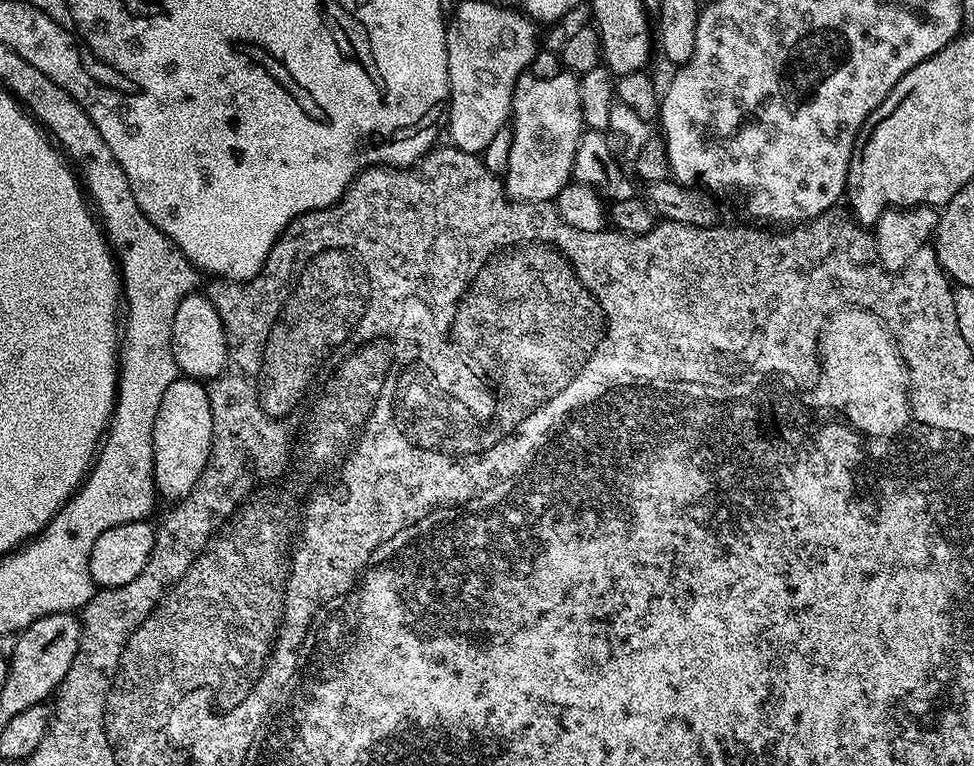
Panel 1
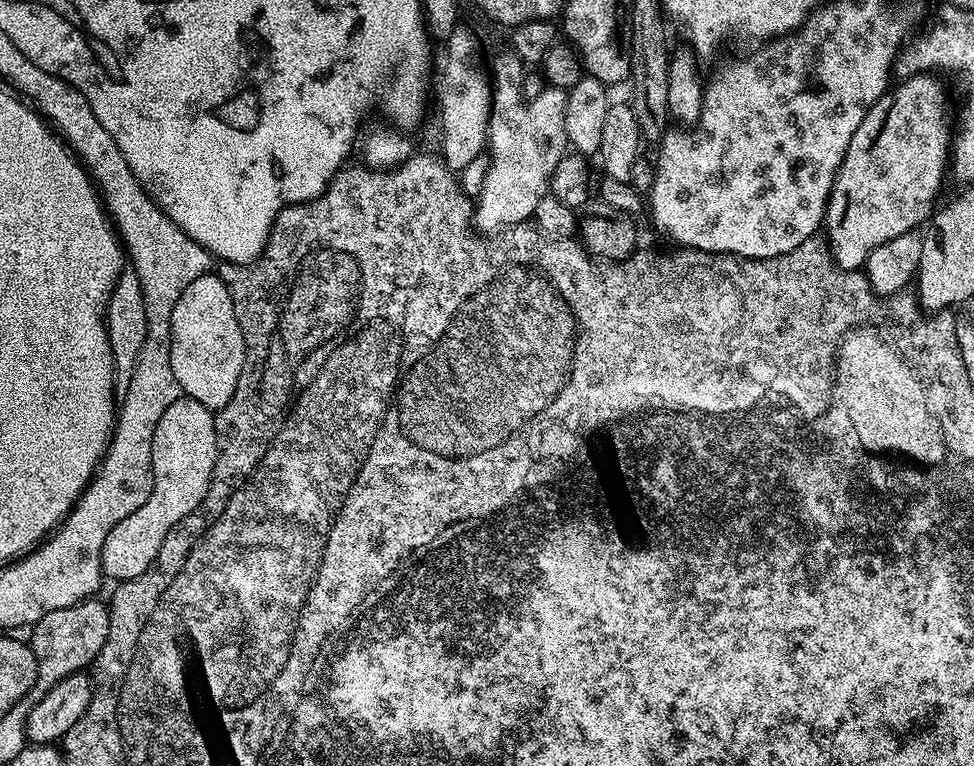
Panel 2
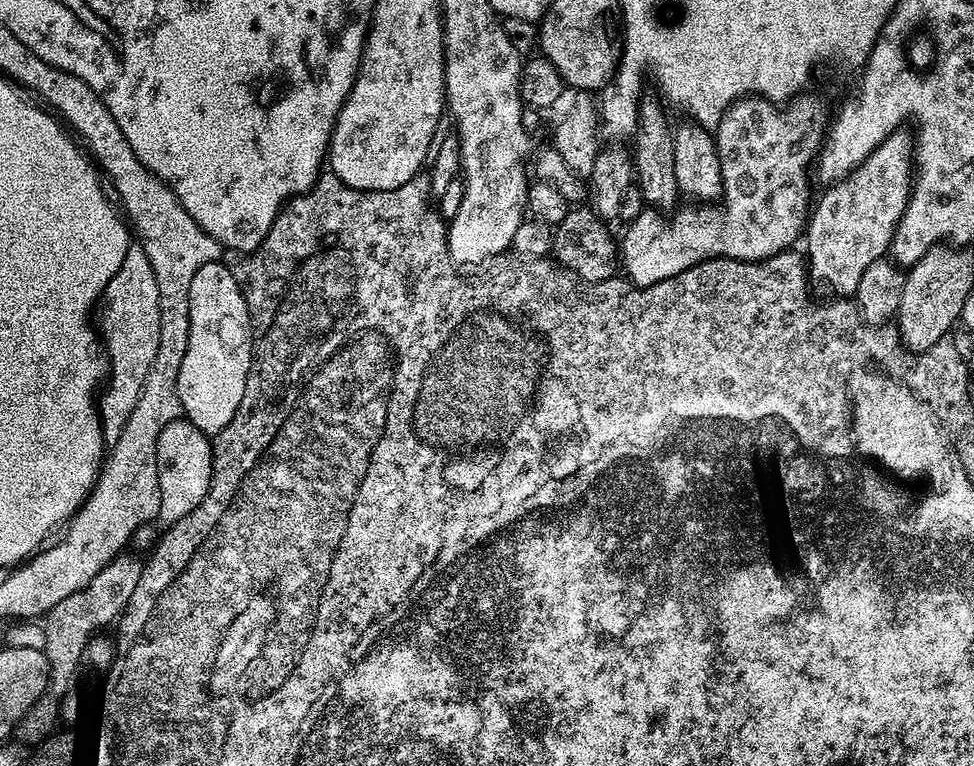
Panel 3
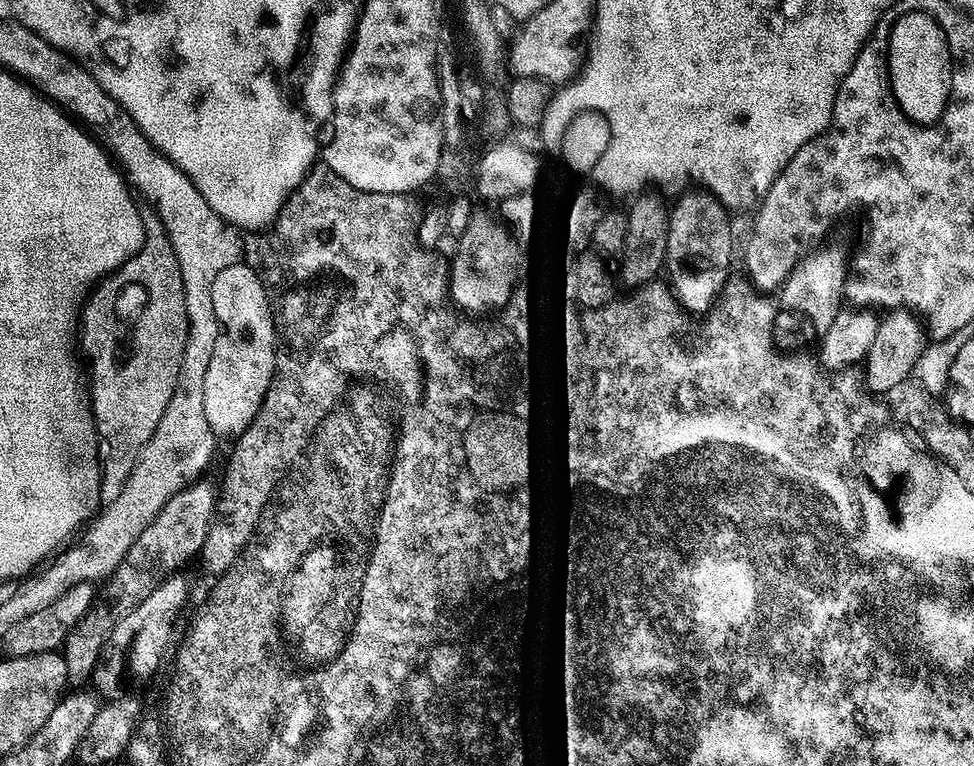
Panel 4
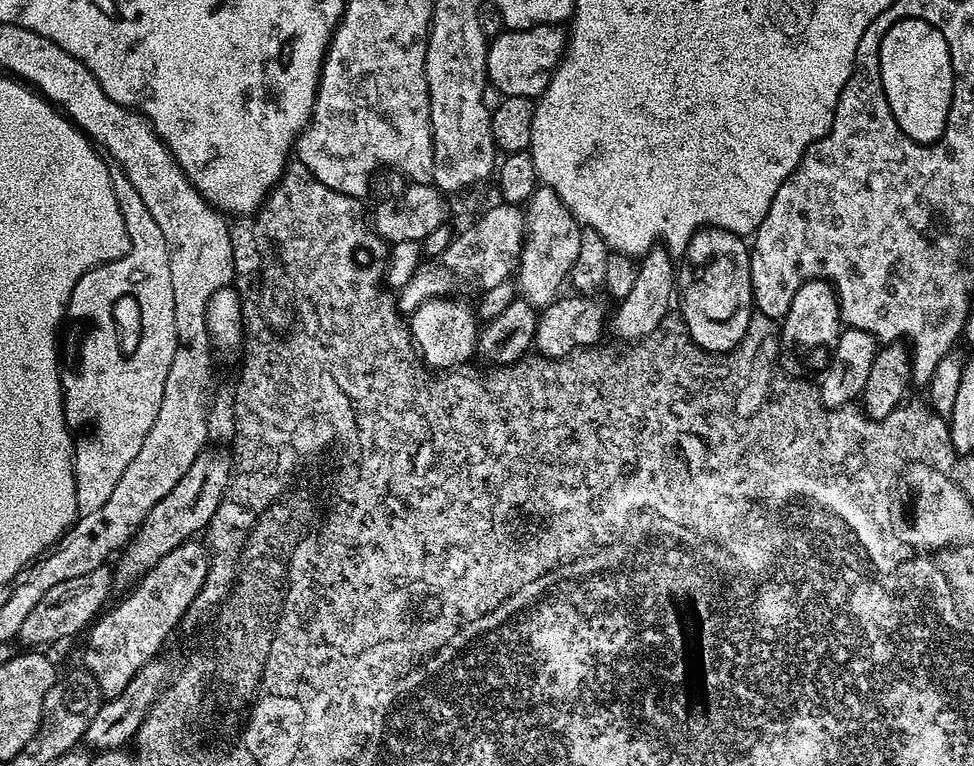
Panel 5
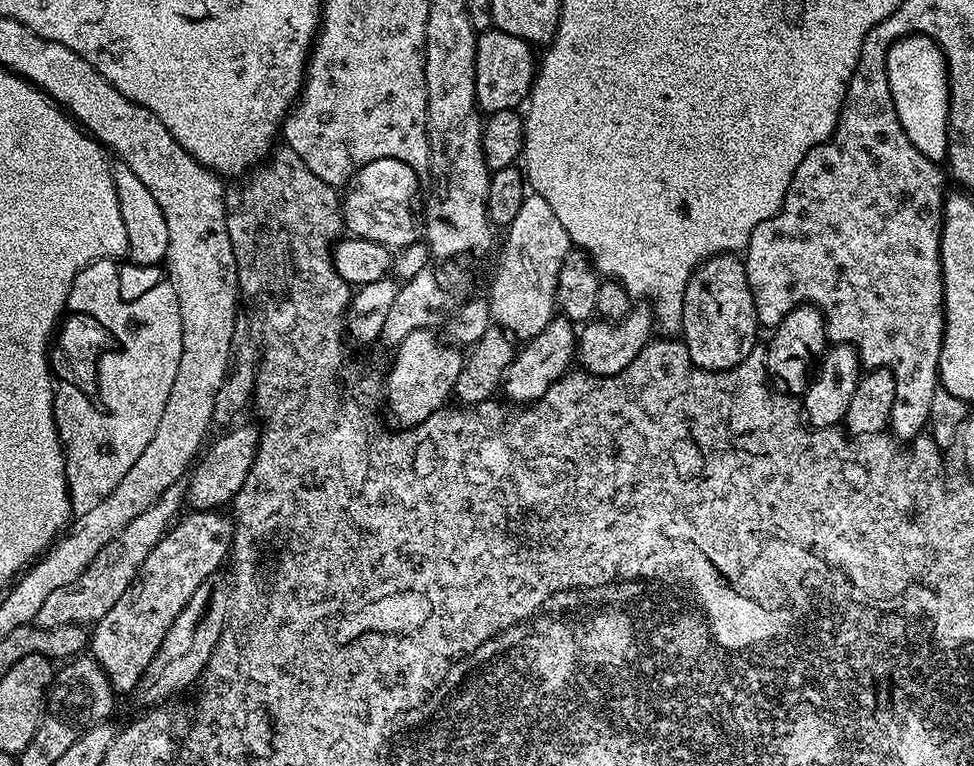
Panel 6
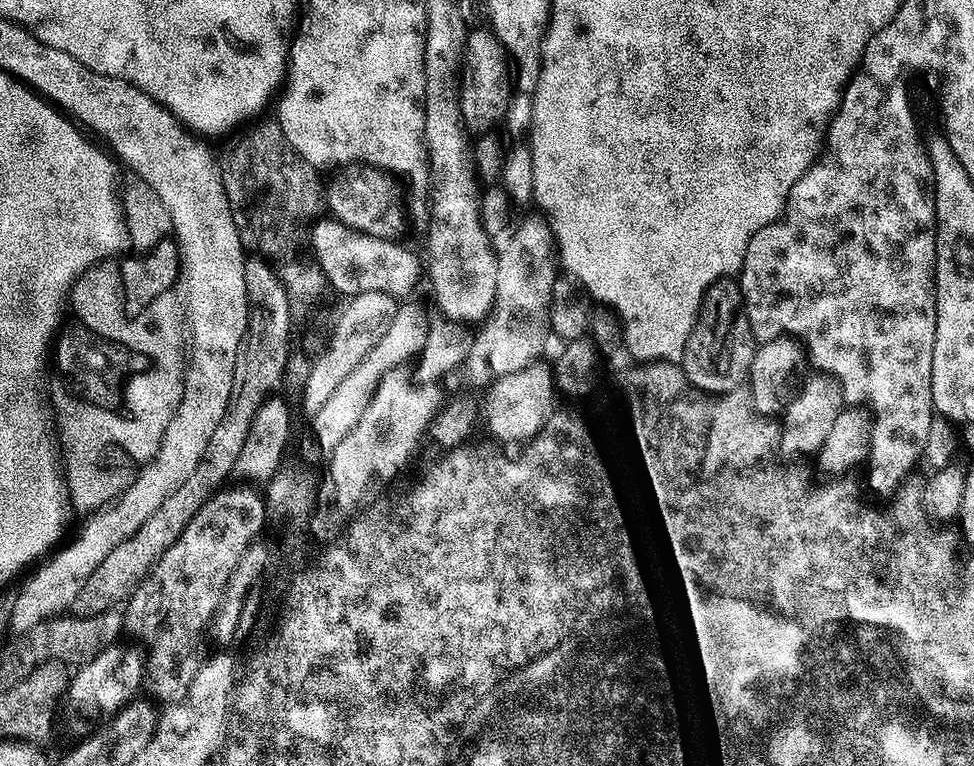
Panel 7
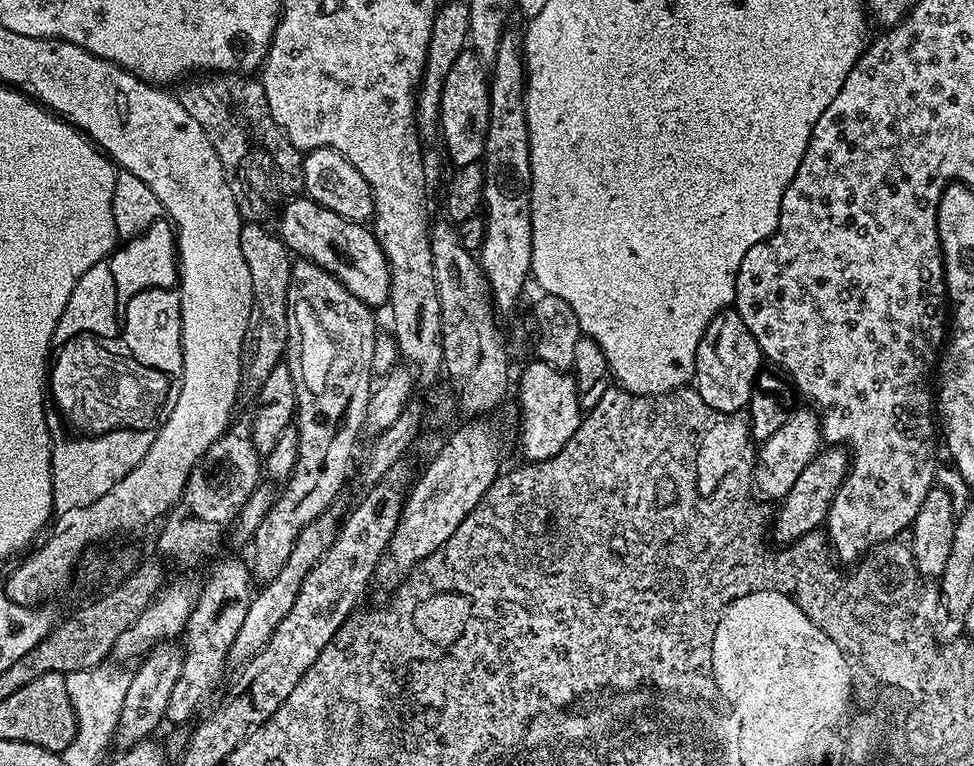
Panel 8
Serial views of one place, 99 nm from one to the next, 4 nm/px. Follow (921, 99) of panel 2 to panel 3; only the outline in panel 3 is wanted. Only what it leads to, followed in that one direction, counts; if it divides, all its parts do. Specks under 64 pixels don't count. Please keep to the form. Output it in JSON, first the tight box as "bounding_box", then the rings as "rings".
{"bounding_box":[806,131,914,297],"rings":[[[904,131],[890,133],[845,180],[831,185],[807,217],[806,267],[815,283],[825,284],[837,297],[856,293],[866,266],[891,249],[914,179],[914,136]]]}

